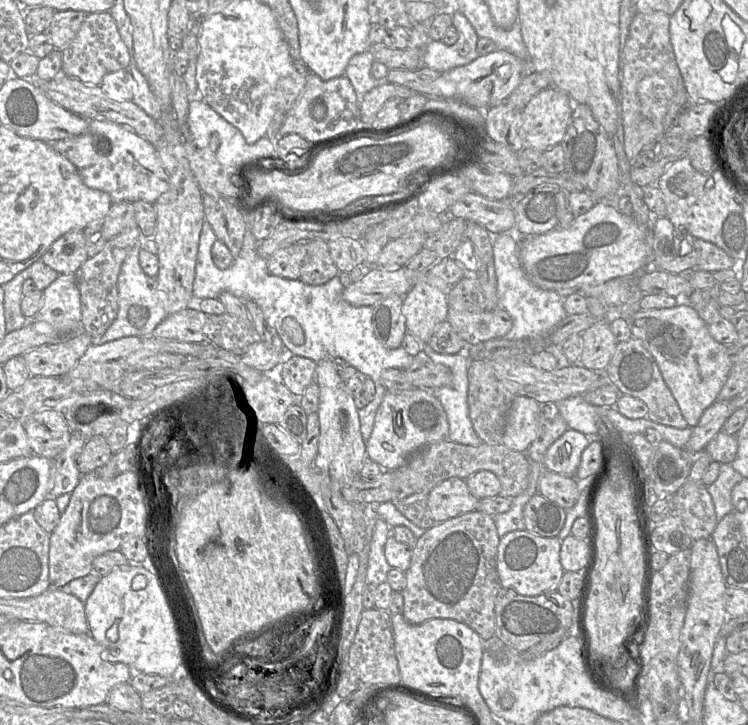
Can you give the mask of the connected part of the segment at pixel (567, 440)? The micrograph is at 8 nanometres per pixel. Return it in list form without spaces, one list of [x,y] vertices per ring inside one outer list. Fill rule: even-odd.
[[[568,428],[546,451],[544,467],[565,476],[575,475],[581,455],[589,445],[591,438]]]

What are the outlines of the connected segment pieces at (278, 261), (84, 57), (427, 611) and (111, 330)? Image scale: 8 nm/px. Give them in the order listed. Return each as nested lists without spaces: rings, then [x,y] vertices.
[[[294,243],[279,249],[267,259],[268,271],[282,278],[299,279],[306,254],[307,243]]]
[[[110,10],[87,14],[74,39],[61,52],[61,75],[96,86],[100,86],[106,74],[127,69],[131,61],[131,55],[120,36]]]
[[[477,510],[436,523],[426,530],[416,541],[410,566],[405,572],[406,587],[402,591],[404,598],[402,615],[406,621],[419,625],[434,618],[453,619],[473,629],[484,642],[493,641],[495,600],[502,587],[496,570],[499,541],[493,516]]]
[[[140,240],[133,246],[122,263],[117,280],[118,313],[117,317],[93,344],[104,344],[126,336],[150,336],[154,329],[166,318],[166,294],[157,289],[156,277],[147,276],[139,263]]]

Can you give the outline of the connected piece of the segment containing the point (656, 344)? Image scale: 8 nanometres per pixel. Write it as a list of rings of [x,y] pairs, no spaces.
[[[679,301],[672,308],[640,310],[628,319],[628,324],[632,337],[638,339],[655,359],[688,427],[694,428],[703,412],[717,401],[718,394],[732,370],[732,358],[726,354],[726,346],[713,339],[706,323],[687,301]]]

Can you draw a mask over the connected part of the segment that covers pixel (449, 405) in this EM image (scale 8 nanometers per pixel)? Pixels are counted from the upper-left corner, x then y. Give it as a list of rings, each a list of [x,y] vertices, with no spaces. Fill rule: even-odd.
[[[423,344],[424,352],[435,362],[448,367],[452,383],[435,389],[449,423],[447,439],[463,445],[480,446],[483,442],[475,432],[469,417],[468,376],[469,356],[466,351],[458,354],[441,354]]]

